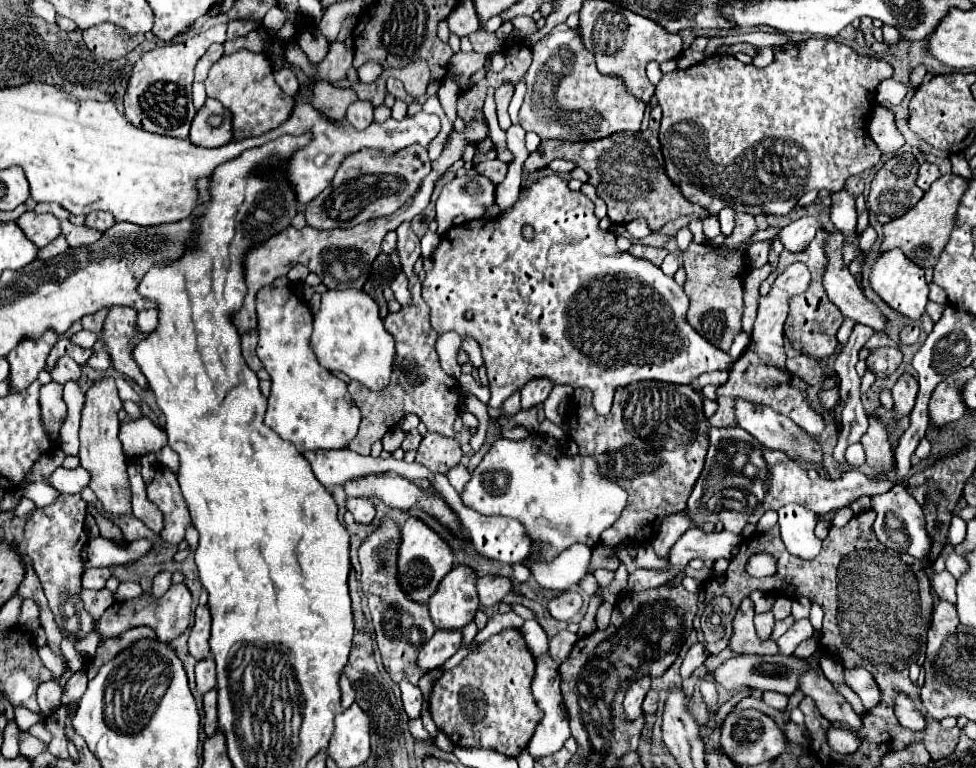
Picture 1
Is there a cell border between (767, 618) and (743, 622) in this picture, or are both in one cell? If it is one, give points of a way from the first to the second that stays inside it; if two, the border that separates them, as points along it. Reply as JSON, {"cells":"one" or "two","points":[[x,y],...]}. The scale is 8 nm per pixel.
{"cells":"two","points":[[756,614],[756,616],[754,617],[754,625],[756,627],[756,633],[758,637],[762,641],[771,638]]}

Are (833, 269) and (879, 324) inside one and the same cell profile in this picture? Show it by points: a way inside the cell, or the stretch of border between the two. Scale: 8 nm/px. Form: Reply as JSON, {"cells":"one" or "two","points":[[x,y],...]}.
{"cells":"one","points":[[859,307]]}

